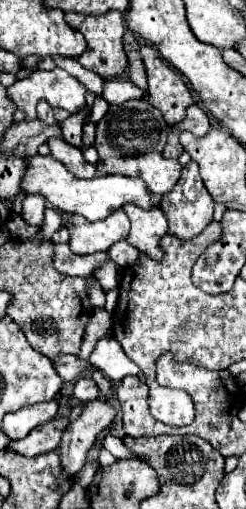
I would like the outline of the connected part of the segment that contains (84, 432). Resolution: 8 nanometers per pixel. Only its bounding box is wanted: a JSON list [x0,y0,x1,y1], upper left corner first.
[56,401,116,475]

